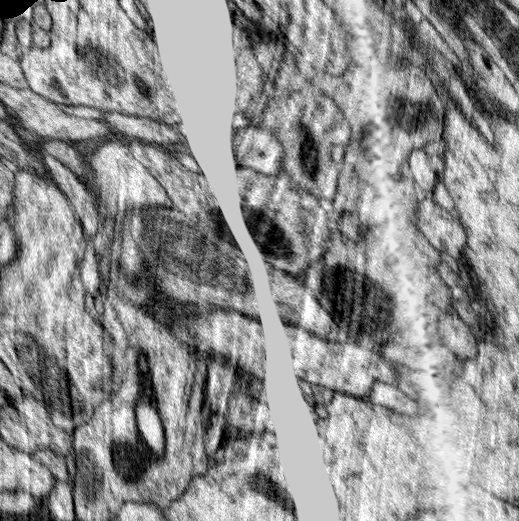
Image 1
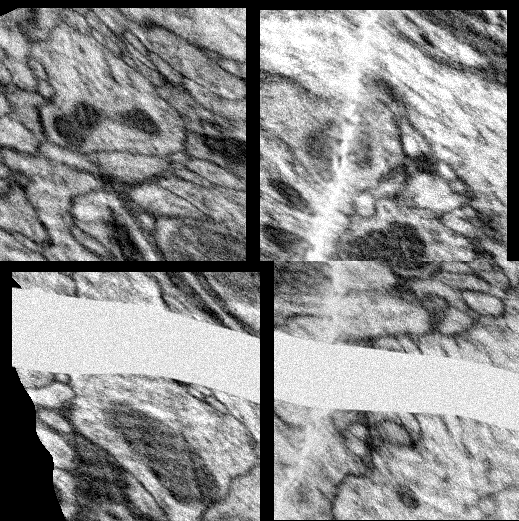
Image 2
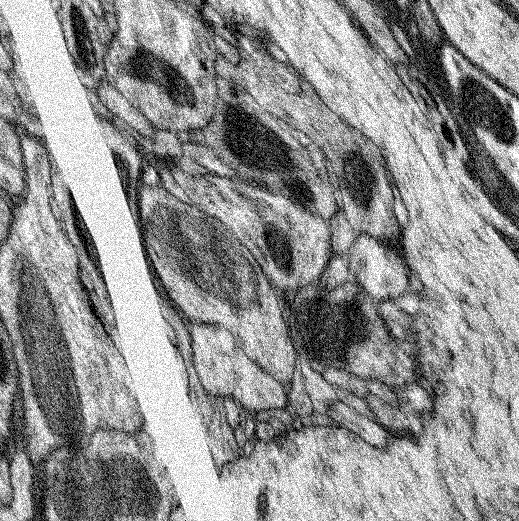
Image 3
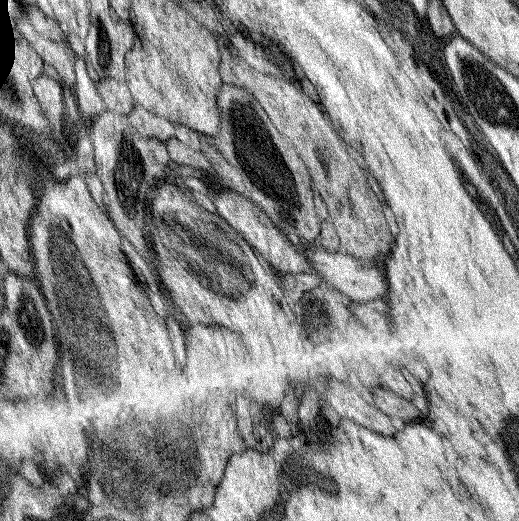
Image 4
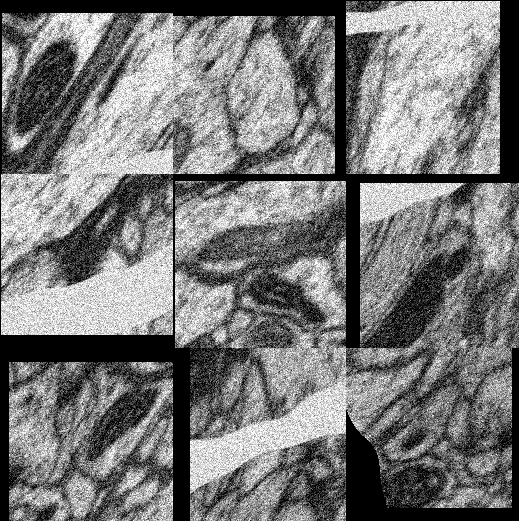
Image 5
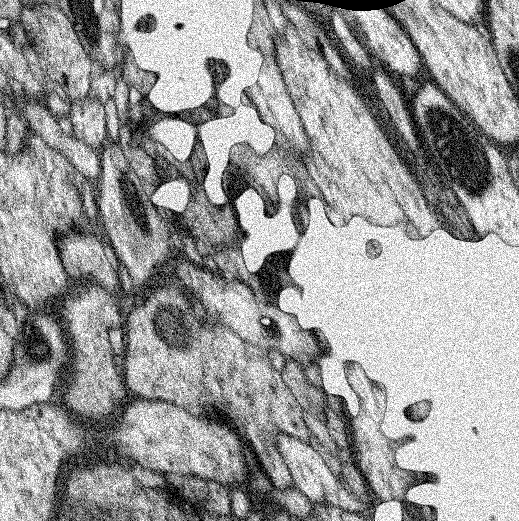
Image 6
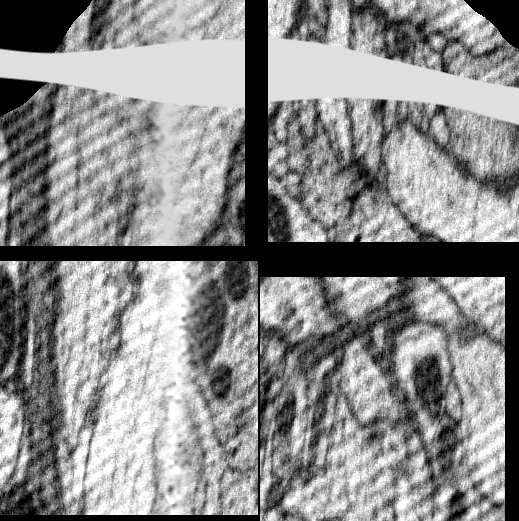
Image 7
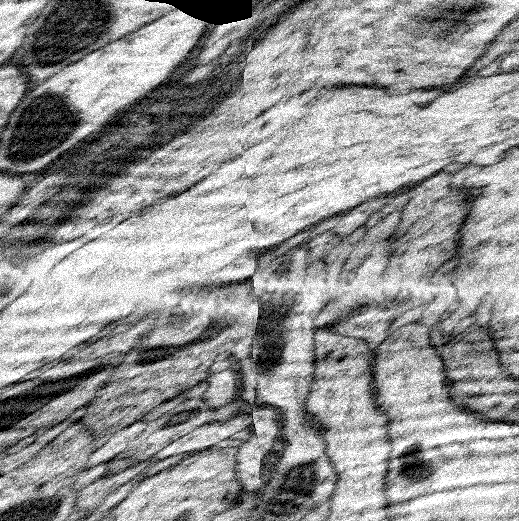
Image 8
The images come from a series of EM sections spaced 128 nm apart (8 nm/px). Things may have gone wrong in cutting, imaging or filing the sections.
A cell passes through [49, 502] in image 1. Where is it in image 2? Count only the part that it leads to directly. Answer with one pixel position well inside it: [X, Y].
[187, 448]

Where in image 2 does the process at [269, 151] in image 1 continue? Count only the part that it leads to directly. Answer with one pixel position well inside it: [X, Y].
[220, 176]

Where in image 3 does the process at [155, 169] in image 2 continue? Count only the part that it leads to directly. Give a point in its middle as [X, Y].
[120, 106]

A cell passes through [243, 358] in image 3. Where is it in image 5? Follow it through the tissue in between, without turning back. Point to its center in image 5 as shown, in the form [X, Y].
[264, 106]

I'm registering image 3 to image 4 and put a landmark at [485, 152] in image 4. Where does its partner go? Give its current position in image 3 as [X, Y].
[475, 160]

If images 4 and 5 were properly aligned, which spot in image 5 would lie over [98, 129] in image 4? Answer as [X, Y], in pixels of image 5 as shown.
[100, 487]

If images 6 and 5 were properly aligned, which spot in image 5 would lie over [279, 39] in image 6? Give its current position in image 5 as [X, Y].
[391, 157]

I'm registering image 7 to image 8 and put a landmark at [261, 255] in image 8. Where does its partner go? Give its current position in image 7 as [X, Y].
[231, 213]

